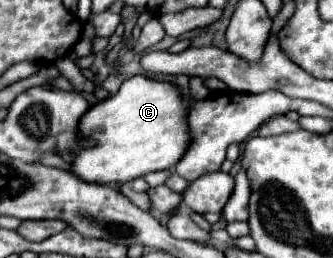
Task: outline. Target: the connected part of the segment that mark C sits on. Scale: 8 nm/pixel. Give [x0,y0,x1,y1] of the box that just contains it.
[69,76,189,186]

